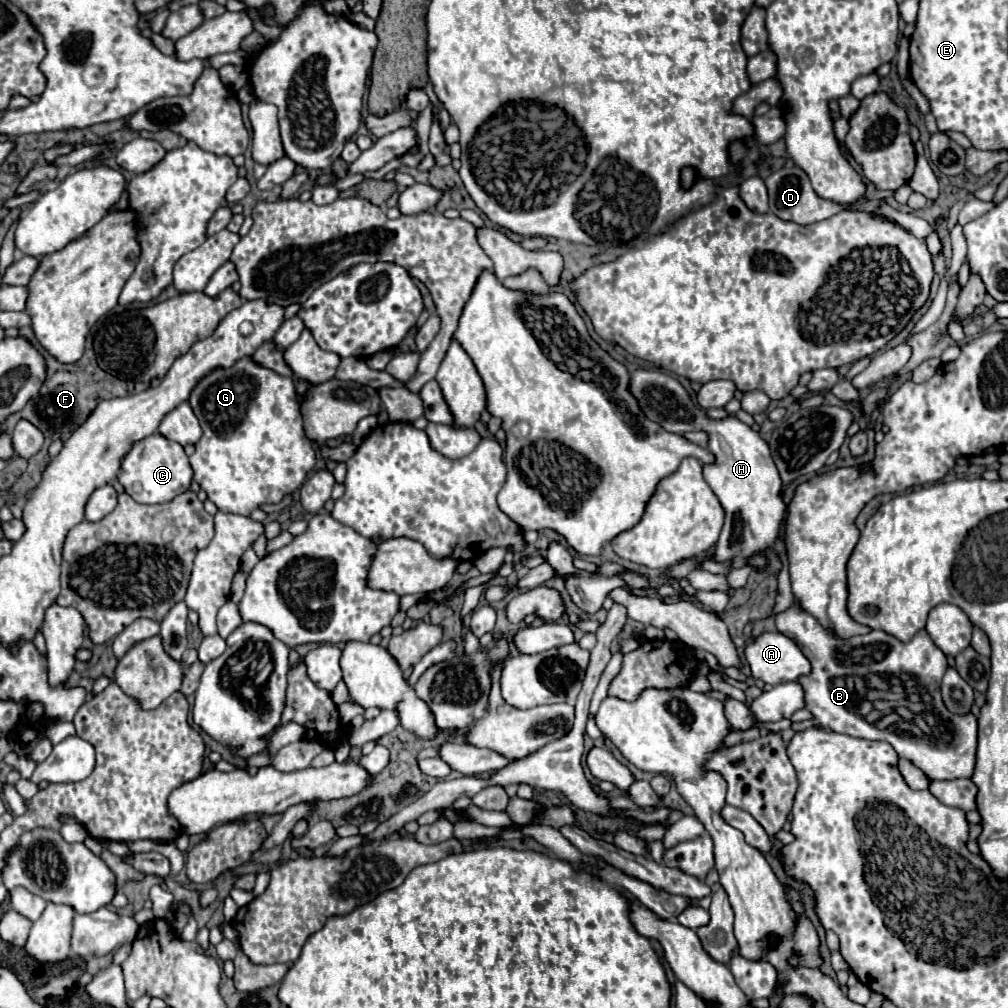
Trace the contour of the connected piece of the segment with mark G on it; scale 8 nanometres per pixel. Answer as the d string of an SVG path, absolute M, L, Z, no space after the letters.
M242 358L232 368L214 370L192 390L190 404L204 434L196 442L190 466L194 470L194 480L220 510L248 516L260 504L278 504L284 496L298 490L308 472L314 468L314 446L304 436L302 416L294 396L296 388L292 378L278 376L276 372L252 362L252 358Z

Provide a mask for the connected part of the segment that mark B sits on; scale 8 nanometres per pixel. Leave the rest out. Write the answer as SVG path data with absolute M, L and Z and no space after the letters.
M796 600L788 610L776 614L774 620L776 628L788 636L812 664L810 674L798 678L800 686L804 688L804 708L812 714L812 720L794 722L794 732L818 726L866 740L884 740L898 752L900 758L916 764L930 780L954 780L972 776L978 741L976 718L972 712L966 716L952 714L944 706L944 700L940 698L940 680L948 664L944 652L932 642L926 630L920 630L908 644L880 630L872 630L864 636L836 638L836 634L832 634L832 630L824 630L824 626L820 626L812 614L804 614L804 610L800 610L800 602Z

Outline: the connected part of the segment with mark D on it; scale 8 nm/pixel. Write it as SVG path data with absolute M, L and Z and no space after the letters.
M786 164L782 170L770 174L766 178L766 188L768 188L768 196L770 196L770 212L782 220L792 220L798 224L814 224L814 222L826 220L826 218L838 214L840 210L844 210L842 206L820 198L812 190L808 174L804 174L804 170L800 170L796 164Z

